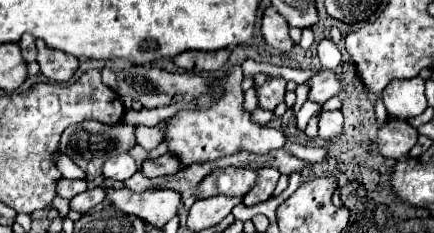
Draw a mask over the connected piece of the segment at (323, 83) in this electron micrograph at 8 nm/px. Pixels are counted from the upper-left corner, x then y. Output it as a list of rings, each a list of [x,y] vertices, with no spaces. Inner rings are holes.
[[[318,71],[314,77],[306,81],[308,85],[308,99],[314,103],[324,103],[326,99],[338,95],[340,91],[340,79],[332,71]]]

